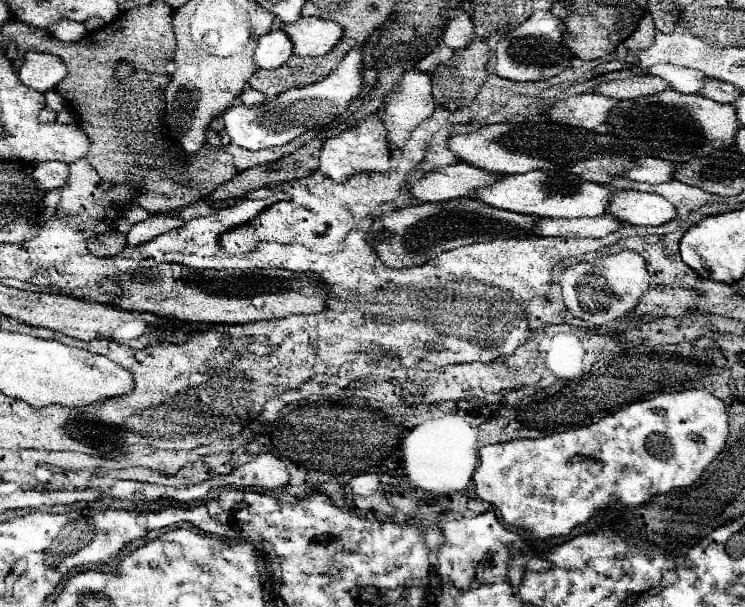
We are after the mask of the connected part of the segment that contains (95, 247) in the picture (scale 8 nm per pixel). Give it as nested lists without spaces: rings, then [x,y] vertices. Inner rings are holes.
[[[118,231],[94,235],[88,239],[88,251],[92,251],[96,257],[114,257],[122,253],[124,247],[126,247],[126,235]]]

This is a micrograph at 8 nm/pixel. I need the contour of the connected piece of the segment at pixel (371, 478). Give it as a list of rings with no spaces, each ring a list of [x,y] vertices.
[[[366,473],[366,475],[356,475],[348,481],[348,491],[352,495],[362,495],[362,497],[368,497],[376,491],[380,483],[380,477],[374,475],[374,473]]]

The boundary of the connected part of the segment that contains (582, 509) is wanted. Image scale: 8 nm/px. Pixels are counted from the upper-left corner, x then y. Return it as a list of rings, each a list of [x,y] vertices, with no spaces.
[[[706,389],[662,393],[654,399],[626,405],[594,425],[572,427],[542,439],[514,439],[508,443],[484,445],[472,481],[478,497],[490,501],[500,511],[504,523],[522,527],[534,539],[546,541],[552,537],[566,537],[576,525],[590,521],[596,511],[604,511],[608,506],[622,505],[620,510],[616,509],[621,515],[627,512],[627,507],[632,511],[638,505],[650,503],[656,495],[692,485],[724,449],[728,433],[726,405]]]

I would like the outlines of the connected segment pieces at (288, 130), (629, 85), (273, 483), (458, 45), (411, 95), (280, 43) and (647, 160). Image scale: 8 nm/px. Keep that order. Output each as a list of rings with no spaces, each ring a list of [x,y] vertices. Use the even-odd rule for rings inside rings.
[[[352,49],[338,65],[334,73],[330,73],[324,81],[316,85],[306,85],[302,89],[288,89],[282,95],[278,95],[274,101],[262,105],[262,107],[248,107],[244,103],[238,103],[230,107],[224,113],[224,125],[226,133],[230,133],[232,141],[248,151],[258,151],[272,145],[286,145],[288,141],[300,137],[302,133],[328,125],[336,117],[340,117],[346,107],[360,97],[364,89],[364,77],[362,77],[362,51]]]
[[[638,75],[638,77],[628,77],[622,81],[610,81],[610,83],[600,83],[598,93],[606,97],[616,97],[616,99],[636,99],[660,91],[672,89],[664,79],[652,77],[652,75]]]
[[[260,453],[254,461],[238,467],[230,475],[218,475],[216,479],[208,481],[206,487],[264,487],[264,489],[280,489],[290,483],[290,475],[286,465],[270,455]]]
[[[460,11],[460,15],[448,23],[442,41],[446,47],[458,51],[458,49],[464,49],[474,37],[476,37],[476,33],[474,33],[474,25],[472,25],[470,17],[464,15],[464,11]]]
[[[420,71],[404,73],[400,93],[390,93],[386,97],[384,107],[384,125],[388,129],[388,141],[394,147],[404,147],[412,131],[434,113],[430,75]]]
[[[276,29],[260,37],[254,61],[262,69],[276,69],[282,67],[290,55],[292,55],[290,37],[282,29]]]
[[[642,157],[624,175],[634,181],[644,181],[644,183],[656,185],[656,183],[666,183],[666,181],[674,179],[674,171],[676,171],[676,165],[672,161],[658,159],[658,157]]]

